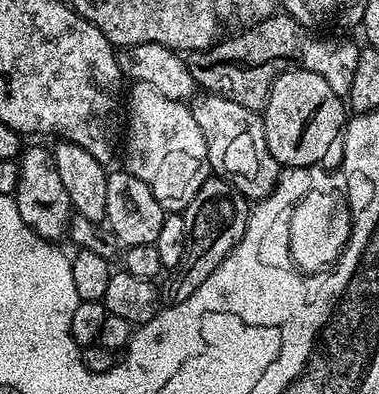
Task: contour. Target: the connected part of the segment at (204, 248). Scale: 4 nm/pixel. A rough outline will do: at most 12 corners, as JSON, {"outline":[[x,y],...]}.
{"outline":[[216,175],[183,210],[170,302],[190,297],[243,239],[250,202]]}

